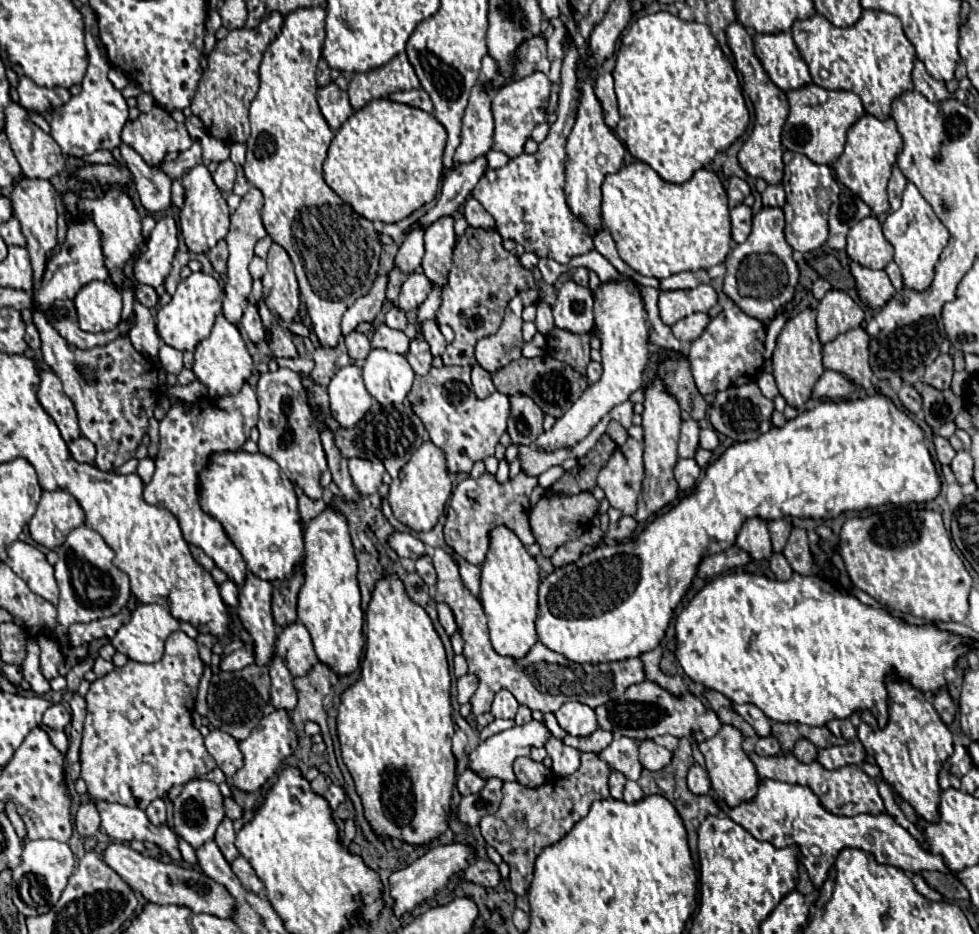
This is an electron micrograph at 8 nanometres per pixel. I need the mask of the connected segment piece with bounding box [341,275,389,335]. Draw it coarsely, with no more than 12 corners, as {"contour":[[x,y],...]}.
{"contour":[[379,275],[367,295],[347,309],[343,335],[375,319],[385,301],[389,275]]}

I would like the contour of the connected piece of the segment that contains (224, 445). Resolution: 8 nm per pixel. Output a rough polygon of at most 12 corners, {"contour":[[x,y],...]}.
{"contour":[[249,383],[175,403],[159,423],[145,501],[177,517],[239,587],[247,563],[201,509],[197,473],[257,425]]}

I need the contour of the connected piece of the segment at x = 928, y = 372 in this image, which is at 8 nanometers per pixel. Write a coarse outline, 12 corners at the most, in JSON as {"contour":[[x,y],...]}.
{"contour":[[939,355],[921,381],[943,391],[953,375],[951,355]]}

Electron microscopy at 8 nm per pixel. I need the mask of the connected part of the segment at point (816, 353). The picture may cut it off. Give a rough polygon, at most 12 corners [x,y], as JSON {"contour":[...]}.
{"contour":[[811,307],[787,319],[773,375],[791,407],[823,373]]}

